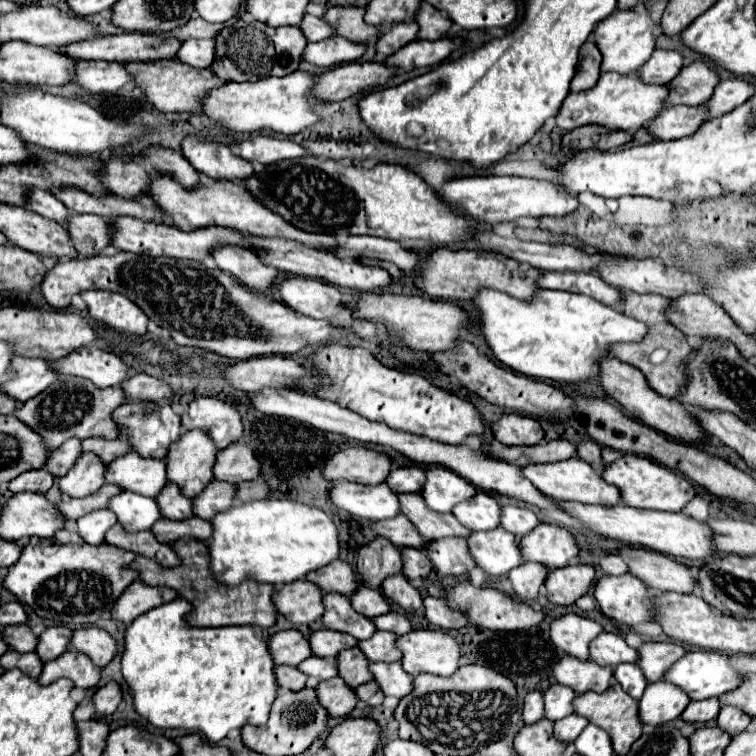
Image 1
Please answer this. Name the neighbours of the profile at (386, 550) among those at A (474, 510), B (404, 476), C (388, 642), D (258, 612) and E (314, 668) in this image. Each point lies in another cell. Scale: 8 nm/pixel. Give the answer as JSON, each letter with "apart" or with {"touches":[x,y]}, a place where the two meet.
{"A":"apart","B":"apart","C":"apart","D":"apart","E":"apart"}

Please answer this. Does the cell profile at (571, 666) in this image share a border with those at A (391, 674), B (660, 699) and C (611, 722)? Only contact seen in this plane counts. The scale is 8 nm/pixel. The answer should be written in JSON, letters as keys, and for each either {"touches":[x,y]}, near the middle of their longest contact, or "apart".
{"A":"apart","B":"apart","C":{"touches":[595,691]}}

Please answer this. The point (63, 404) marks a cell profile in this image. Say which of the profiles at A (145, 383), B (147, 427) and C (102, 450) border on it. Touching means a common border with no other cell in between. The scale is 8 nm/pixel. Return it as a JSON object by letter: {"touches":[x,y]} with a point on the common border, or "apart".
{"A":{"touches":[123,392]},"B":{"touches":[114,420]},"C":{"touches":[102,437]}}

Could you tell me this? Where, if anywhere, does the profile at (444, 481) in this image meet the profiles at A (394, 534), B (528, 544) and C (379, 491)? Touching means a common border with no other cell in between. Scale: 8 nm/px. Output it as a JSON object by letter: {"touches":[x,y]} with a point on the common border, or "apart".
{"A":"apart","B":"apart","C":"apart"}

